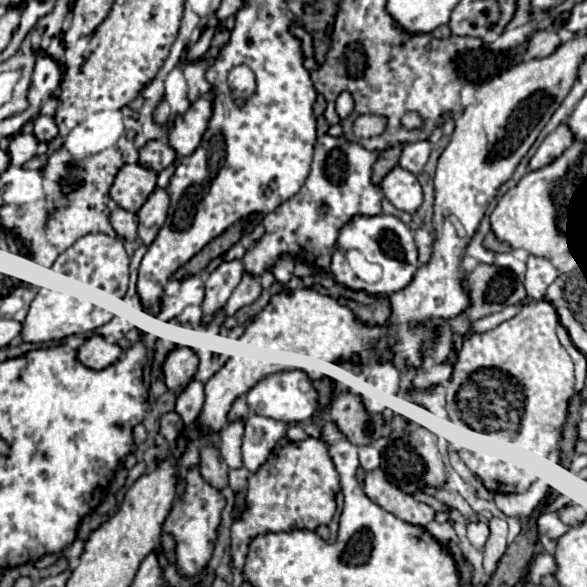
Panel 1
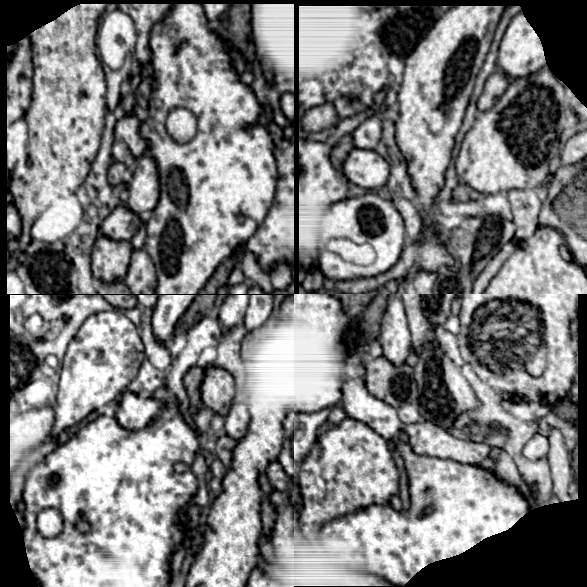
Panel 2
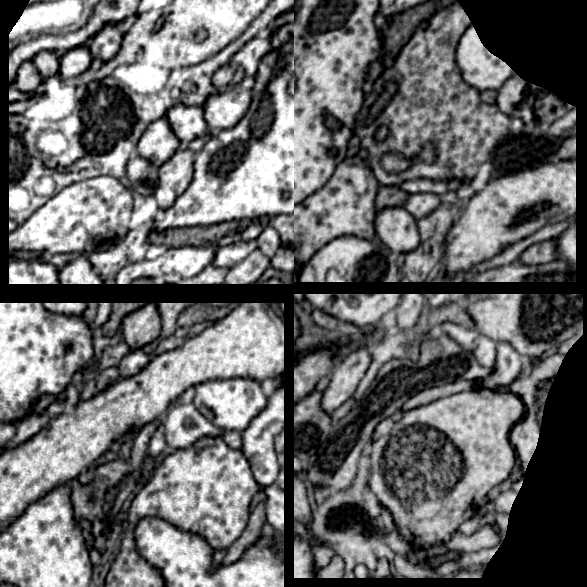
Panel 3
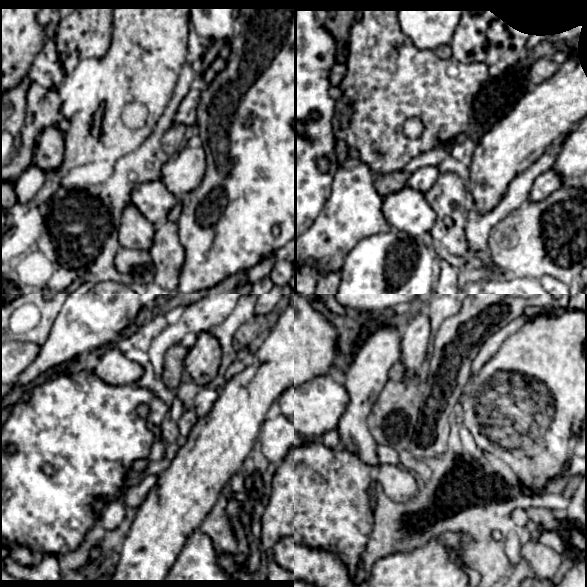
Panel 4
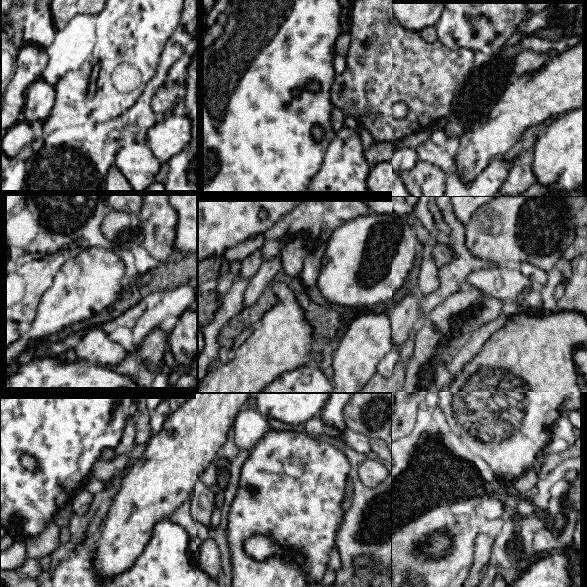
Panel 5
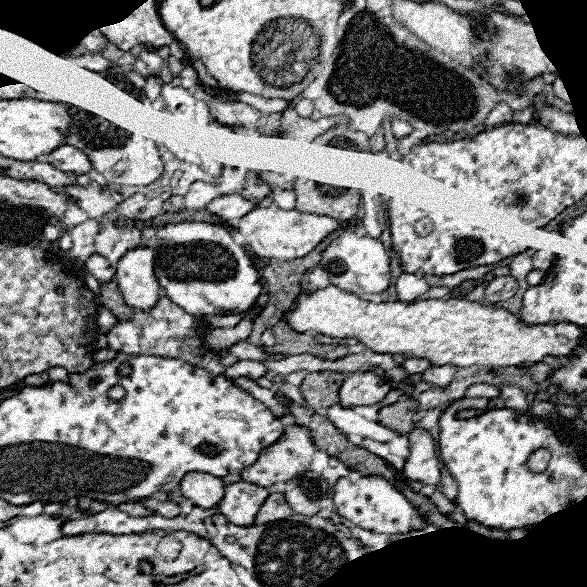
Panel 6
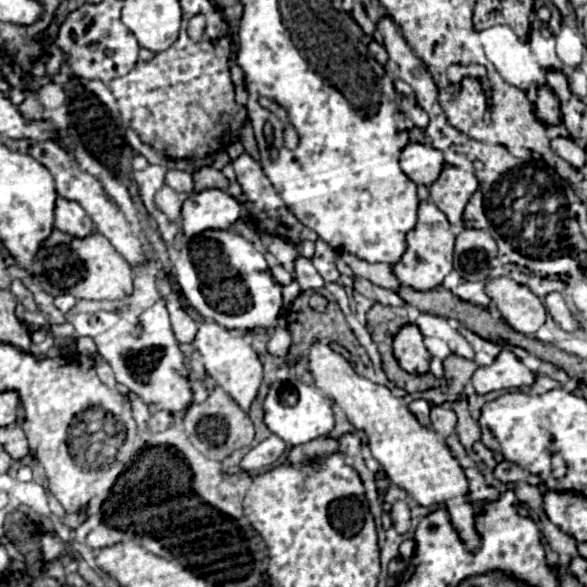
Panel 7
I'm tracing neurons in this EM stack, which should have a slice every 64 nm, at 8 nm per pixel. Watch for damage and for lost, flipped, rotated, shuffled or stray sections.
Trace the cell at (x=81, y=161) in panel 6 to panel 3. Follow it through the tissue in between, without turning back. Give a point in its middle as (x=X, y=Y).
(x=548, y=252)

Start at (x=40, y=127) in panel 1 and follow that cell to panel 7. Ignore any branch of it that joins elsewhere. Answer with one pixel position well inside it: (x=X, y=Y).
(x=546, y=109)

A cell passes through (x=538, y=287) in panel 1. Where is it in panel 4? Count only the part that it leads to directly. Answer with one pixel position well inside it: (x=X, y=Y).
(x=559, y=291)

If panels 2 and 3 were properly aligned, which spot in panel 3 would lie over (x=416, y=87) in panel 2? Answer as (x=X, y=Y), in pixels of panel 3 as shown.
(x=490, y=199)

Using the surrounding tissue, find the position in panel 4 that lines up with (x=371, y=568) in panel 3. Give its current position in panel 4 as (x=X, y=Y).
(x=505, y=525)

